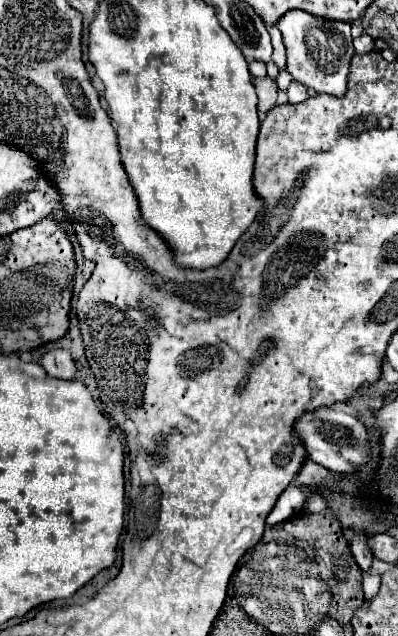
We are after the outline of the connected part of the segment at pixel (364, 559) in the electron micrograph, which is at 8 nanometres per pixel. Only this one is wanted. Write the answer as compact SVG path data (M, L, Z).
M356 536L356 538L352 540L352 544L350 544L352 556L354 556L354 560L358 562L358 566L360 566L364 572L368 572L370 566L372 566L372 552L368 550L366 540L368 540L366 536Z

